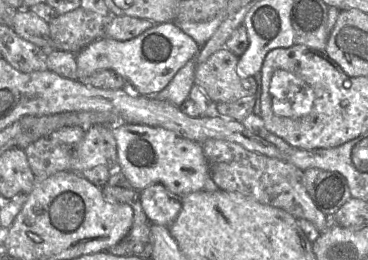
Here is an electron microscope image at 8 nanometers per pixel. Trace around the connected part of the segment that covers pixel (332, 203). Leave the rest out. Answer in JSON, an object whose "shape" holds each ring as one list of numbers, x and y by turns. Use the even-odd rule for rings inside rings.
{"shape":[[318,168,304,171,306,189,315,205,332,217,352,198,346,178,338,173]]}

